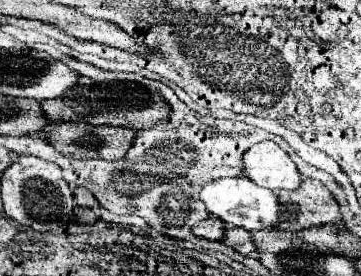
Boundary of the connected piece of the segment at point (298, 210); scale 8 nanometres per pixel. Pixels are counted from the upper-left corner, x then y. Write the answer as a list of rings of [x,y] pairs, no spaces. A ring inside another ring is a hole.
[[[303,179],[297,191],[279,193],[285,223],[279,229],[301,231],[327,223],[341,223],[341,207],[333,193],[317,179]]]

